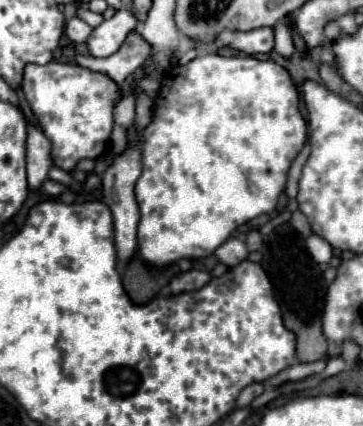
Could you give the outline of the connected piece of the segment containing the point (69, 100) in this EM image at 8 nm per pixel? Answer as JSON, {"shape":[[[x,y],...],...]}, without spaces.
{"shape":[[[26,65],[22,91],[40,121],[42,133],[52,141],[56,167],[72,171],[80,159],[96,159],[106,151],[114,125],[112,107],[118,101],[118,85],[112,79],[78,65]]]}

